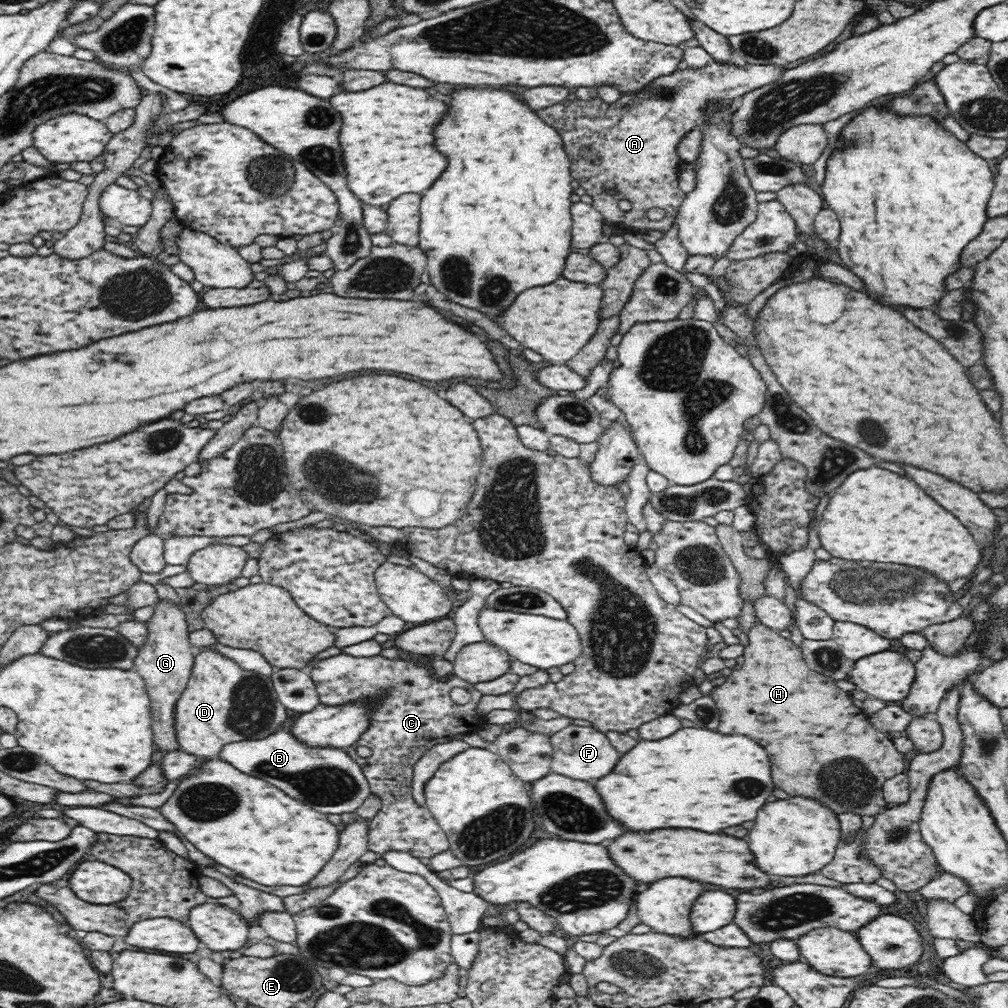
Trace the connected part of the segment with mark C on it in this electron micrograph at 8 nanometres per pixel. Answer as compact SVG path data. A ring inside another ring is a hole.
M340 653L336 656L332 656L326 659L316 659L316 661L309 667L308 669L310 678L314 681L314 685L316 685L316 692L318 693L319 703L326 706L340 706L348 703L362 703L362 705L366 705L368 707L368 717L370 717L370 724L366 726L366 730L360 734L360 740L356 741L356 746L368 746L370 750L372 750L372 756L370 758L356 758L356 750L346 750L346 755L350 756L353 761L356 761L358 764L358 768L362 769L362 773L364 773L364 777L368 781L370 794L374 795L375 798L379 799L379 802L382 802L382 807L379 808L379 812L370 820L369 822L369 832L368 832L368 848L372 852L388 852L388 850L397 850L398 852L409 852L415 858L427 858L432 859L435 854L440 854L441 852L446 852L449 850L449 841L446 837L446 834L442 831L442 828L436 823L436 820L432 817L432 814L429 812L427 806L419 806L416 803L416 800L413 798L411 794L411 784L412 784L412 772L414 768L414 764L416 764L417 760L426 752L430 750L433 746L437 744L444 744L450 741L462 741L462 737L468 733L477 733L480 729L484 728L487 724L486 718L484 714L480 714L477 711L478 703L480 699L483 697L483 694L473 685L472 683L466 682L461 678L450 674L442 679L437 678L434 674L432 674L432 670L428 668L428 666L420 666L420 664L416 664L416 662L412 662L412 660L402 659L402 657L398 658L386 658L380 654L371 657L356 657L350 656L350 654ZM454 686L461 686L468 690L471 694L471 700L465 705L454 704L450 699L450 690L454 688Z

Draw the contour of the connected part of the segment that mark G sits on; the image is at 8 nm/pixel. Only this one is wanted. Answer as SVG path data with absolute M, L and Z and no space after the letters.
M157 602L152 618L145 623L148 636L138 648L133 669L144 679L151 702L154 746L165 755L180 750L175 735L175 708L191 677L195 656L192 653L184 612L178 605Z

